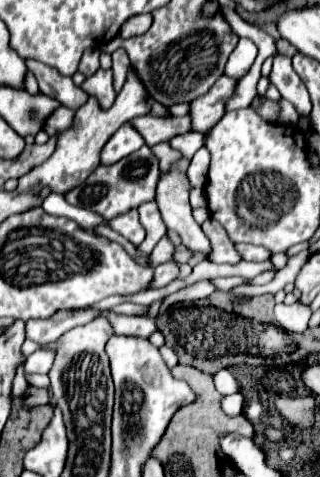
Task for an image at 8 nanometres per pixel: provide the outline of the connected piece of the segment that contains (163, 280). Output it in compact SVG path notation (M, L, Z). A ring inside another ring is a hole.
M165 262L165 264L159 264L155 268L155 276L151 280L151 286L149 290L153 288L165 288L169 282L173 282L175 278L179 276L179 268L173 264L173 262Z

